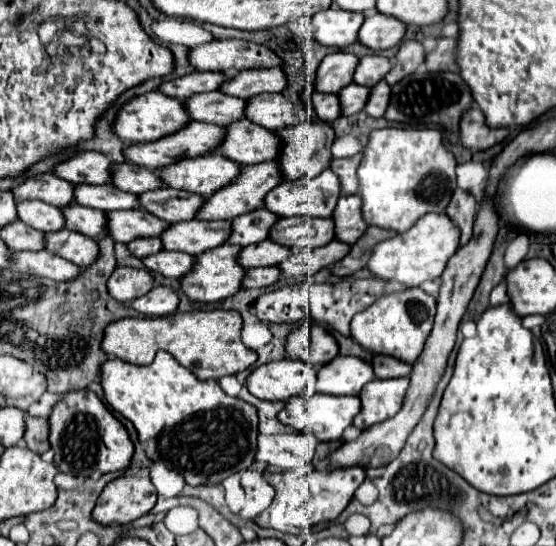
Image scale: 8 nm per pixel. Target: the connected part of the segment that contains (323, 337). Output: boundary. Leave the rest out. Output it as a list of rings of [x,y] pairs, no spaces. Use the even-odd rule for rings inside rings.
[[[317,323],[311,325],[311,365],[325,365],[339,355],[339,345],[331,333],[319,329]]]

